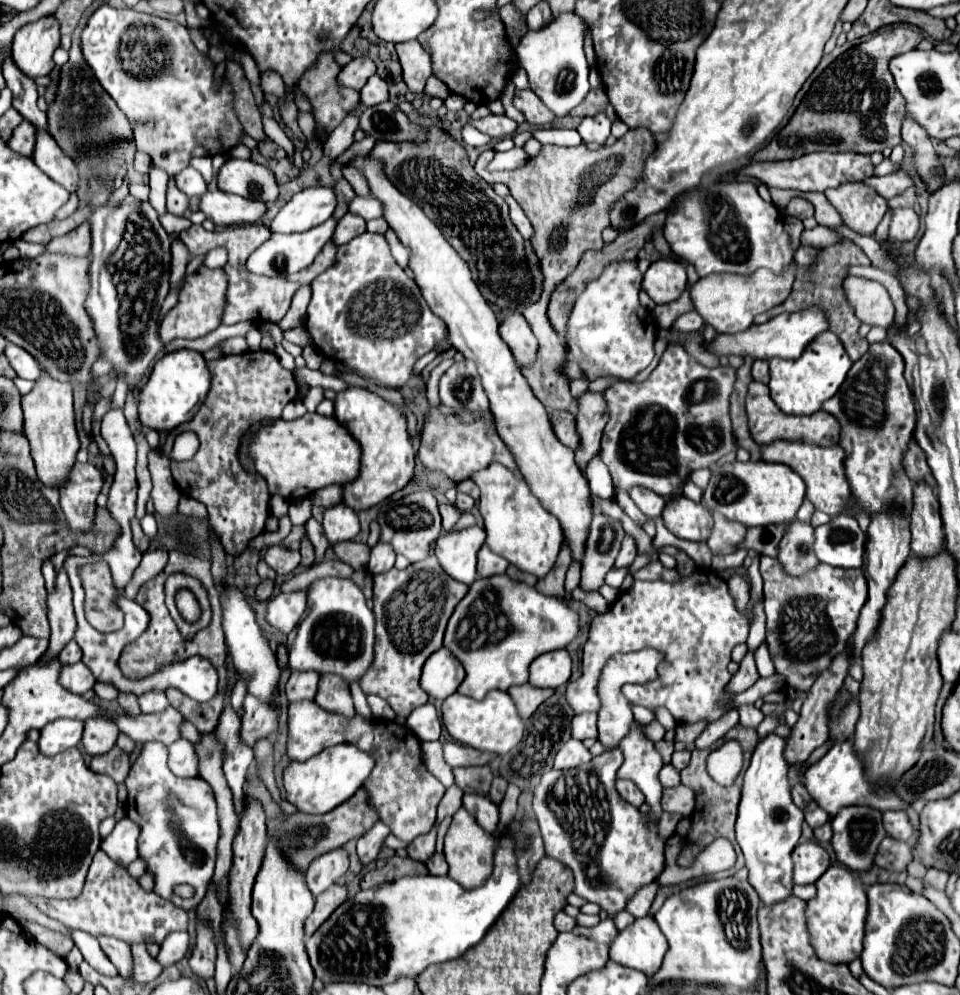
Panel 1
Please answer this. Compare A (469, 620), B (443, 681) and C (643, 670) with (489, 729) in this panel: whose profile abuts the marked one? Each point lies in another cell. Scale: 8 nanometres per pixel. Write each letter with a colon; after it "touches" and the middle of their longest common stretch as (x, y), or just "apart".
A: touches (485, 694)
B: touches (449, 695)
C: apart

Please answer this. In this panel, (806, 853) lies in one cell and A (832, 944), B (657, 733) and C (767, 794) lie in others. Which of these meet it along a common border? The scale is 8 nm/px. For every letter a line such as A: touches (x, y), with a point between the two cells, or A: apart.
A: touches (823, 873)
B: apart
C: touches (792, 863)

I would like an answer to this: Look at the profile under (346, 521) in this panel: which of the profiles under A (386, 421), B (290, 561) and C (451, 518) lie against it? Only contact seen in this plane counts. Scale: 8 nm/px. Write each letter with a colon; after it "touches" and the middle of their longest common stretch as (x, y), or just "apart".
A: touches (349, 506)
B: apart
C: apart

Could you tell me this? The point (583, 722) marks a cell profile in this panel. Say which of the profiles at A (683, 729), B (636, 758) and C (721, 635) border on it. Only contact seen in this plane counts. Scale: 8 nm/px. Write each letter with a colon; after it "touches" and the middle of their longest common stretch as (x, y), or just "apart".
A: apart
B: apart
C: touches (585, 711)

